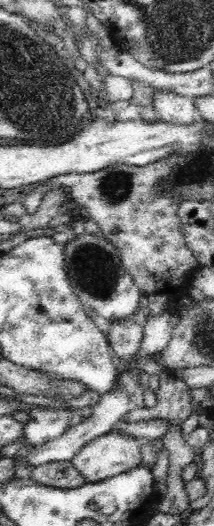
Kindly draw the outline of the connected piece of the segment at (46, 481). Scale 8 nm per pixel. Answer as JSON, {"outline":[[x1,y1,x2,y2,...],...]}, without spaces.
{"outline":[[71,460,36,466,30,478,34,482,50,488,78,488,85,483,84,478,76,470]]}

